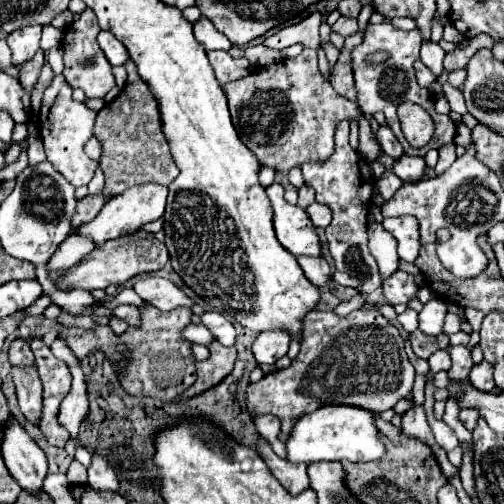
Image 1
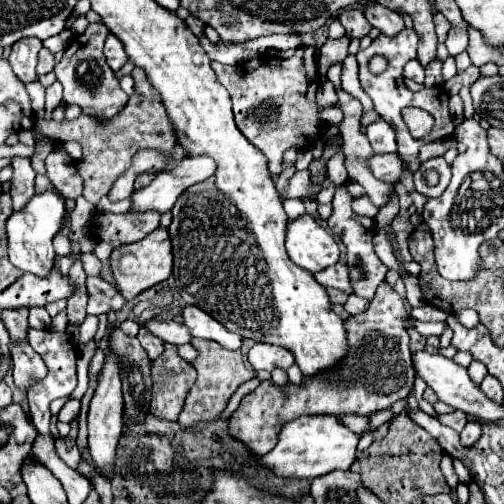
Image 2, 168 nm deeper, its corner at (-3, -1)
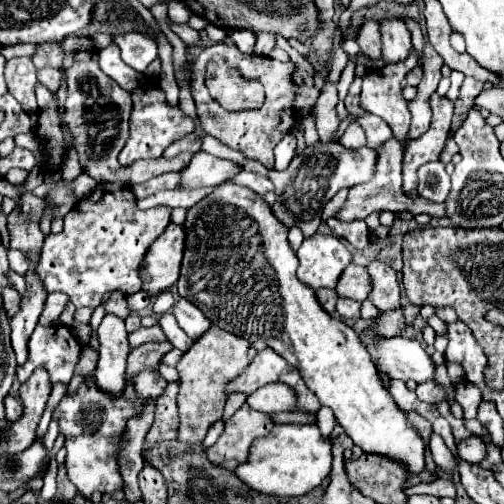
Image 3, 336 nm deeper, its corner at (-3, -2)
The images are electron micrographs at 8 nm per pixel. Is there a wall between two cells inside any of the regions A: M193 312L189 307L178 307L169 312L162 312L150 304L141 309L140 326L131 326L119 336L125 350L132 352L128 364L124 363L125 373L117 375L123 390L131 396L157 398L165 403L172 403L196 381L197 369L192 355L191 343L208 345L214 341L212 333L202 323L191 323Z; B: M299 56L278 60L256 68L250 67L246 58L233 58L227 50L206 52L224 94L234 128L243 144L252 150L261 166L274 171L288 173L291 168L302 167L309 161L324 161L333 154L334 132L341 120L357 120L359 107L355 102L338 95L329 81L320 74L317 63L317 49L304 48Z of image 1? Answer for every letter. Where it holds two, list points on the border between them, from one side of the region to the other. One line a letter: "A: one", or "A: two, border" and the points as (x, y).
A: two, border (190, 323), (183, 329), (182, 336), (191, 342)
B: two, border (252, 68), (242, 77), (229, 81), (223, 89)

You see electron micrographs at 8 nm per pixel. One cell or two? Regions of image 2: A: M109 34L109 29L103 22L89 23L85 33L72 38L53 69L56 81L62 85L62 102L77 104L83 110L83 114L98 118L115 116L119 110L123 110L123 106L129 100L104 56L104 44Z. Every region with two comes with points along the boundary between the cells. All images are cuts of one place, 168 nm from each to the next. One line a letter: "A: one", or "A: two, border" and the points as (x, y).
A: one

